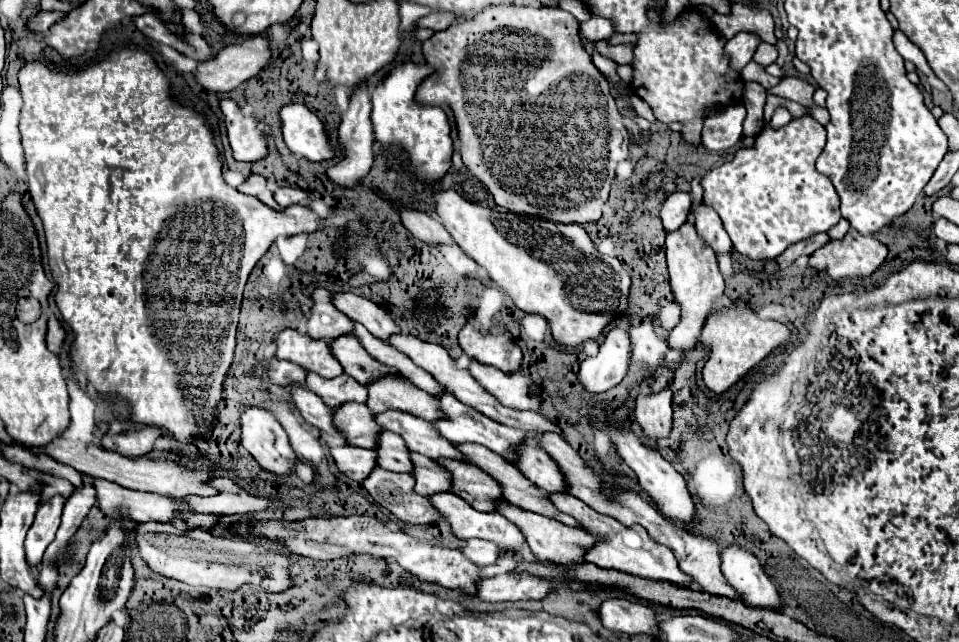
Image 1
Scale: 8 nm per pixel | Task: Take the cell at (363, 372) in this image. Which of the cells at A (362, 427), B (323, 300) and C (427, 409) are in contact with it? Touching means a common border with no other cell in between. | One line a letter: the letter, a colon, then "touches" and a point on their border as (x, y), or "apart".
A: apart
B: touches (340, 336)
C: touches (381, 376)

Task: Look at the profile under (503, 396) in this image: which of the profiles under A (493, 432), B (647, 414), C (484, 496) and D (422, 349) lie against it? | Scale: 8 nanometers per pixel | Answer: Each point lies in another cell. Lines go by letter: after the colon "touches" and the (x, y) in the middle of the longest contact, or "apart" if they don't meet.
A: apart
B: apart
C: apart
D: touches (495, 397)

